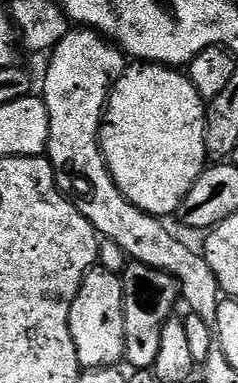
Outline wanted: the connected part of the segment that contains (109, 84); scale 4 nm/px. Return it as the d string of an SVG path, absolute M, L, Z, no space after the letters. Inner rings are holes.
M74 26L71 27L68 34L64 34L64 38L60 38L60 42L49 53L48 59L50 59L50 65L46 68L46 77L43 78L42 89L40 89L41 98L48 106L48 146L44 155L57 173L58 187L63 190L69 189L70 176L83 180L87 190L90 191L90 200L79 199L77 206L80 214L84 214L84 218L88 218L90 225L98 231L99 237L103 241L111 240L120 251L130 255L131 261L147 264L173 276L178 283L183 303L190 306L189 311L203 319L208 327L213 329L216 324L216 310L222 291L219 283L216 282L216 276L212 273L212 268L208 266L205 255L201 251L193 252L184 241L177 240L162 225L165 223L159 217L132 206L132 202L128 202L128 198L124 198L124 194L116 186L102 153L100 137L106 103L110 97L110 91L114 89L114 84L128 66L127 57L117 44L107 40L93 28Z

